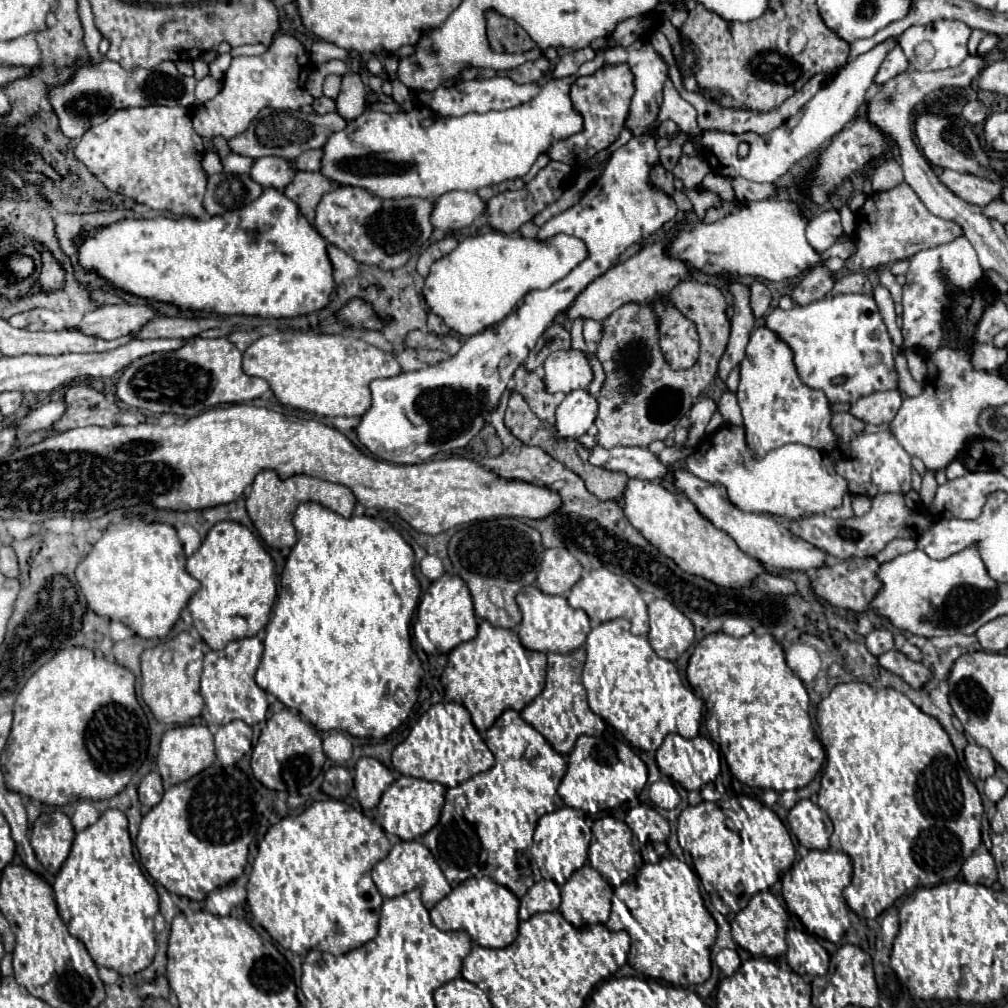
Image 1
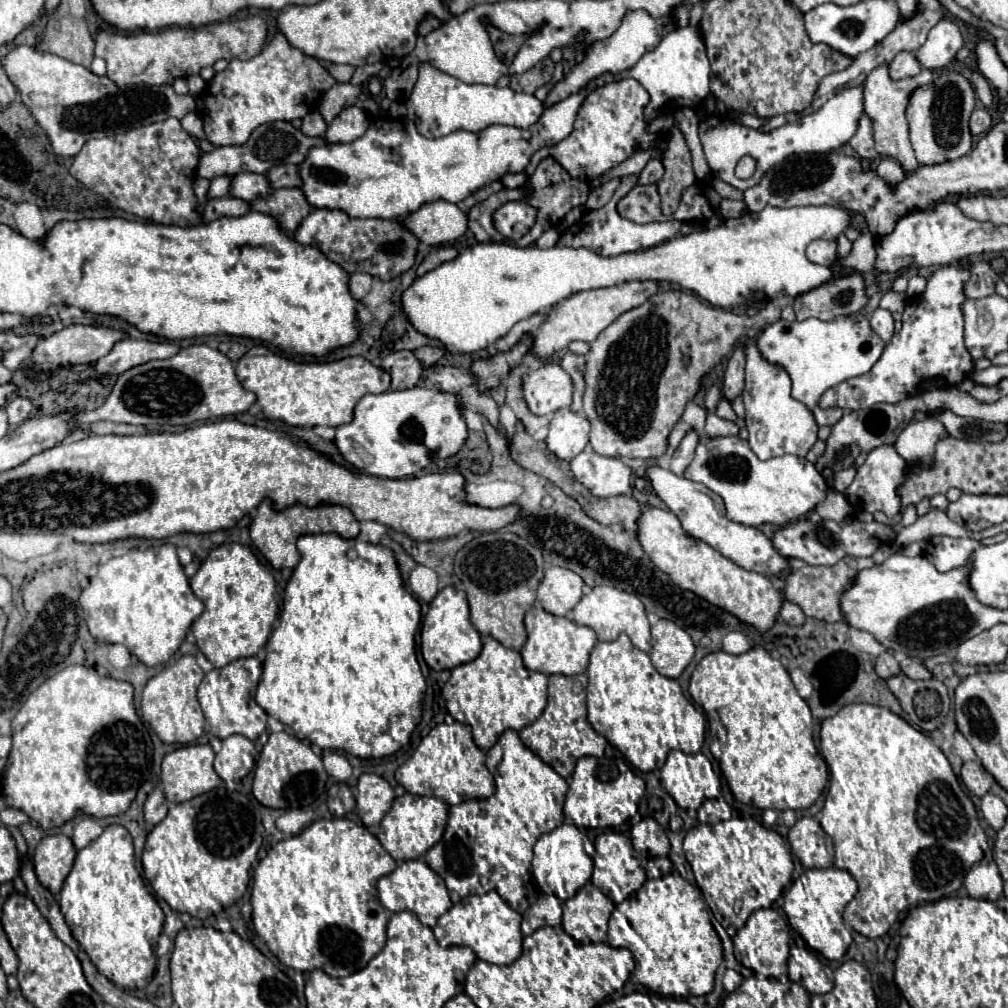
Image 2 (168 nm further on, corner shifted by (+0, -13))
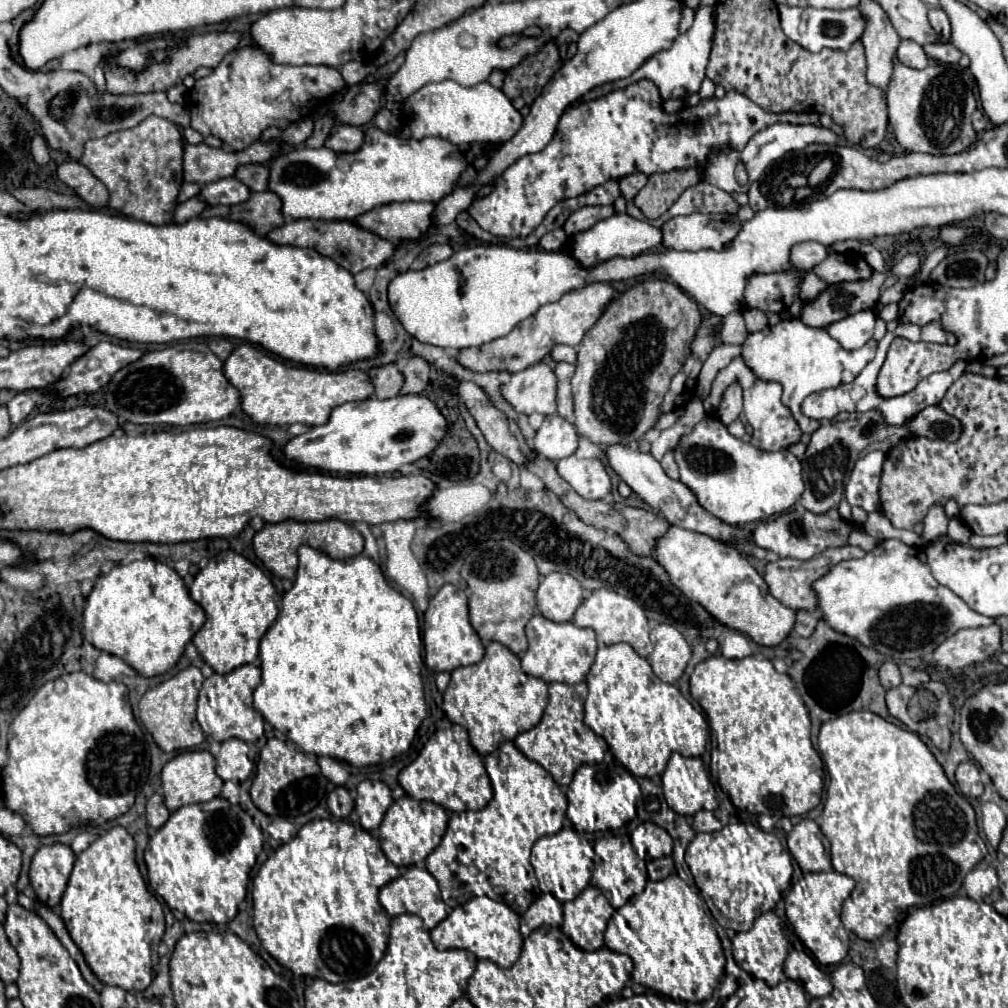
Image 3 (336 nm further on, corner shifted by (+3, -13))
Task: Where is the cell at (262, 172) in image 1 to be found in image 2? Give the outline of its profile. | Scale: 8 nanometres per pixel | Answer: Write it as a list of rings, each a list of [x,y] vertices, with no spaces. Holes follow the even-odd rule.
[[[239,173],[231,181],[231,195],[239,197],[243,201],[253,201],[253,199],[265,197],[265,195],[269,195],[269,191],[273,191],[273,187],[269,187],[269,179],[265,179],[265,175]]]

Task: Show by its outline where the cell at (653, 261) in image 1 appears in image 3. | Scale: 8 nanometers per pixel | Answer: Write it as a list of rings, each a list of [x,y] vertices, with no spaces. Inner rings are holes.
[[[588,283],[586,287],[580,287],[578,291],[568,291],[566,295],[562,295],[562,299],[542,305],[538,309],[538,315],[532,315],[530,319],[522,321],[508,335],[498,337],[498,339],[484,343],[480,347],[460,349],[460,353],[456,355],[456,361],[462,367],[468,367],[470,371],[476,371],[476,373],[524,371],[526,367],[542,361],[552,351],[552,347],[558,343],[576,347],[580,343],[582,335],[598,321],[604,307],[614,297],[616,297],[616,291],[606,283]]]

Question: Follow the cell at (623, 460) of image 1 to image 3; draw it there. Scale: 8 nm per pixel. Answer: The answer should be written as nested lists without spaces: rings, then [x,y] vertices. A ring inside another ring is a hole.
[[[570,455],[556,463],[556,471],[584,499],[602,499],[612,489],[610,477],[600,459],[578,459],[576,455]]]

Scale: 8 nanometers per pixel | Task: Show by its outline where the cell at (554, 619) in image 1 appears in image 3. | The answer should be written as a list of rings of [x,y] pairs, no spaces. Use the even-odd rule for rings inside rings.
[[[534,615],[530,623],[526,625],[526,637],[528,637],[528,651],[520,655],[522,671],[526,675],[538,677],[546,683],[560,681],[568,685],[582,683],[594,663],[596,655],[596,635],[592,629],[576,627],[574,623],[554,623],[544,619],[542,615]]]

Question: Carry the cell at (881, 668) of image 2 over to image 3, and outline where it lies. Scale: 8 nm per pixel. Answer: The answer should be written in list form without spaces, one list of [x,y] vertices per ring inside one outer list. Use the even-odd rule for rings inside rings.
[[[884,663],[880,667],[880,683],[884,689],[890,689],[890,687],[896,687],[902,683],[900,679],[900,671],[898,671],[898,665],[896,663]]]

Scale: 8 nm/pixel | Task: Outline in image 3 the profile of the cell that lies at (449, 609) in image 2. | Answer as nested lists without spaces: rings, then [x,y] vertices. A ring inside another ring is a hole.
[[[444,585],[428,605],[424,613],[424,663],[430,671],[454,671],[458,667],[480,663],[484,657],[484,645],[468,619],[468,597],[456,585]]]

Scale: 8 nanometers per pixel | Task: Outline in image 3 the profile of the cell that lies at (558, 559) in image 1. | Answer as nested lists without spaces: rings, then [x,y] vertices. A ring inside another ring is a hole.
[[[550,573],[542,577],[536,591],[538,611],[554,623],[570,621],[582,601],[584,589],[572,575],[566,573]]]

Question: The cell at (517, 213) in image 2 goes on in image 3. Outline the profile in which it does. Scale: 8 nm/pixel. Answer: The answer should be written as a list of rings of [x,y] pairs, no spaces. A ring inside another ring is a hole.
[[[642,79],[600,99],[568,107],[558,121],[552,141],[542,151],[524,155],[512,163],[494,181],[492,193],[476,197],[468,213],[492,235],[526,237],[542,223],[550,207],[562,199],[582,195],[610,179],[638,171],[652,175],[672,169],[704,167],[708,155],[720,149],[742,151],[754,133],[774,123],[820,125],[820,115],[768,113],[738,91],[728,91],[722,99],[700,99],[694,107],[666,113],[658,87],[650,79]]]

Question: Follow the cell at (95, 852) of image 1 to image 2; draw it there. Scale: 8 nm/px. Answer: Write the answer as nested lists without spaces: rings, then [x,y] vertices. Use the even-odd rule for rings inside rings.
[[[109,825],[105,831],[91,841],[87,847],[77,851],[71,873],[67,875],[63,889],[59,893],[59,907],[65,915],[65,923],[69,925],[79,947],[91,957],[91,963],[97,967],[101,975],[123,989],[145,989],[153,979],[157,957],[153,953],[153,941],[159,937],[165,915],[153,895],[147,891],[141,875],[135,869],[135,853],[133,841],[125,827]]]

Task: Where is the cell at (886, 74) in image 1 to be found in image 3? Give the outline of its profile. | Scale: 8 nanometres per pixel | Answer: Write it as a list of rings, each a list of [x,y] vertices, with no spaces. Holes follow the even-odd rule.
[[[902,39],[900,41],[900,47],[896,51],[896,57],[908,65],[908,67],[914,67],[914,69],[924,69],[928,65],[928,57],[922,49],[922,45],[910,41],[910,39]]]

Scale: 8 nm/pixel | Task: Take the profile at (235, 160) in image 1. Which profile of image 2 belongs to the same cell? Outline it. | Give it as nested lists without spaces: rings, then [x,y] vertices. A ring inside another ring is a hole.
[[[221,175],[221,177],[215,177],[211,179],[211,189],[207,193],[207,199],[213,199],[213,197],[227,197],[229,195],[229,179],[227,175]]]

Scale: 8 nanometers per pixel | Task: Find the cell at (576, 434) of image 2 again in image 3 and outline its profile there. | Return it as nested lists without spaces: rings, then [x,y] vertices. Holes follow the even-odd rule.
[[[548,415],[534,437],[536,453],[554,463],[564,457],[570,457],[576,451],[576,447],[576,427],[560,415]]]

